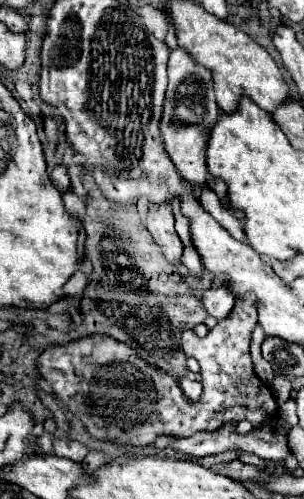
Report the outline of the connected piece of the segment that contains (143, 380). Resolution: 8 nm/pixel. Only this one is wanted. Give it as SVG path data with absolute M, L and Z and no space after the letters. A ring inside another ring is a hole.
M247 297L247 301L237 301L231 317L219 321L207 337L197 337L195 331L185 331L181 337L181 347L185 355L191 355L201 365L201 385L203 393L199 401L189 401L181 387L173 381L171 375L163 373L163 369L149 365L143 361L135 349L129 345L109 337L109 335L87 335L63 345L47 345L47 349L37 357L37 371L43 381L47 381L55 393L55 397L87 427L87 431L101 441L111 441L117 445L151 445L161 435L181 435L191 437L193 433L215 433L225 423L239 423L249 419L255 429L273 423L277 417L277 399L267 383L263 383L251 363L249 343L253 329L257 325L255 301ZM43 357L51 357L49 363L43 363Z

